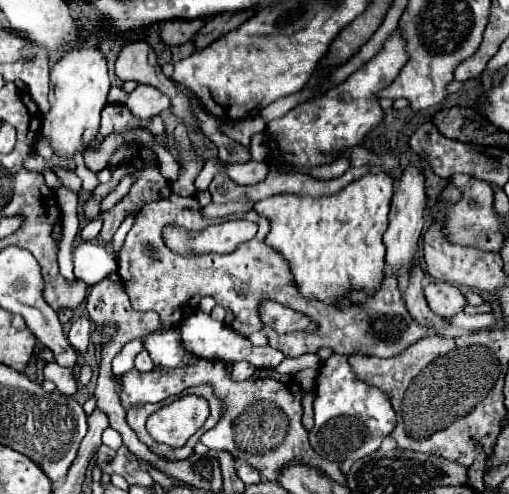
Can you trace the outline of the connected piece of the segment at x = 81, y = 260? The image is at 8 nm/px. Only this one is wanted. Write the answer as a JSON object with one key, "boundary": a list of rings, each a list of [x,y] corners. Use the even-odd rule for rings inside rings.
{"boundary":[[[79,244],[73,250],[75,276],[87,286],[95,286],[117,270],[117,258],[99,244]]]}

